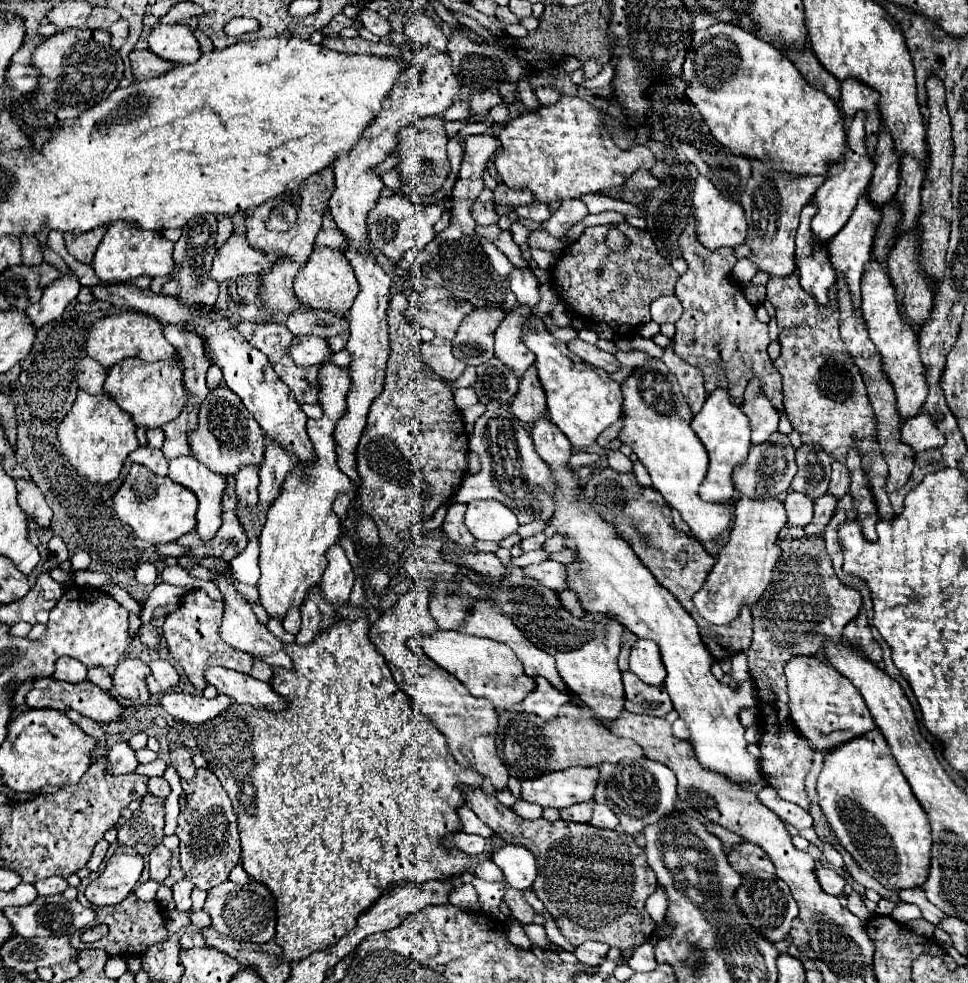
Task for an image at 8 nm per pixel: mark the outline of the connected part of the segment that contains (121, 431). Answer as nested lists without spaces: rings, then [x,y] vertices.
[[[78,389],[78,397],[70,413],[62,419],[58,427],[58,439],[64,455],[78,469],[80,475],[88,477],[92,483],[110,483],[118,477],[126,457],[138,449],[136,425],[108,393],[88,395],[84,389]]]

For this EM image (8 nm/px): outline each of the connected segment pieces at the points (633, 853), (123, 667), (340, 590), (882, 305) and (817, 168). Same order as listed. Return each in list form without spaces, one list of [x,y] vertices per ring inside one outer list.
[[[462,785],[464,805],[470,807],[488,827],[492,827],[494,833],[498,833],[506,843],[520,843],[526,845],[538,863],[538,877],[532,885],[536,897],[544,903],[546,911],[554,917],[558,923],[558,929],[572,945],[582,945],[584,941],[604,941],[610,947],[618,947],[620,951],[628,947],[638,947],[646,943],[650,933],[656,929],[654,919],[644,909],[644,901],[648,895],[654,893],[658,887],[656,875],[652,873],[650,865],[646,863],[644,849],[634,843],[632,835],[618,833],[616,829],[596,829],[588,823],[574,823],[558,819],[554,823],[546,819],[534,819],[526,821],[518,817],[512,809],[504,807],[496,795],[488,795],[482,791],[482,787],[470,787]]]
[[[134,657],[122,659],[112,675],[112,687],[120,697],[132,701],[134,705],[146,705],[150,691],[144,685],[144,679],[150,675],[150,667]]]
[[[340,543],[332,545],[332,549],[328,549],[326,553],[328,559],[328,567],[322,575],[322,595],[334,603],[336,607],[348,603],[352,585],[354,585],[354,571],[350,561],[344,555],[344,549],[340,547]]]
[[[872,259],[864,267],[864,277],[862,277],[862,313],[868,325],[870,339],[874,341],[874,345],[882,355],[884,373],[890,377],[896,389],[896,405],[900,417],[906,419],[916,415],[922,409],[928,395],[928,381],[918,349],[918,331],[900,317],[900,309],[896,305],[896,289],[892,289],[892,281],[888,277],[886,265],[876,263]]]
[[[716,23],[704,31],[694,31],[692,45],[682,67],[682,77],[688,83],[686,97],[696,105],[710,127],[710,133],[736,155],[770,161],[776,169],[788,173],[824,175],[828,165],[832,165],[832,161],[840,161],[848,149],[846,119],[836,101],[820,89],[816,91],[816,87],[804,79],[780,49],[760,41],[760,37],[742,31],[740,27]]]

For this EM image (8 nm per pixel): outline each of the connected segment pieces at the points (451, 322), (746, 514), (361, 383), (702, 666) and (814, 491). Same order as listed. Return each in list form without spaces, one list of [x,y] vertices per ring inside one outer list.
[[[430,287],[412,293],[406,315],[416,327],[428,327],[438,337],[454,339],[460,321],[472,311],[474,307],[470,303],[456,301],[448,289]]]
[[[764,495],[758,499],[738,497],[734,501],[734,507],[736,507],[734,513],[736,517],[730,541],[716,557],[716,565],[708,573],[704,587],[692,597],[698,613],[714,625],[732,623],[740,615],[740,609],[744,605],[752,607],[760,601],[762,593],[772,583],[774,569],[782,555],[782,549],[776,545],[778,531],[788,523],[788,515],[784,513],[784,503],[772,495]]]
[[[410,43],[410,47],[414,49],[414,57],[412,57],[412,63],[408,67],[408,71],[400,77],[400,85],[390,93],[390,97],[384,101],[384,109],[382,113],[372,121],[372,125],[368,129],[364,129],[364,135],[360,139],[360,145],[356,145],[350,153],[342,155],[340,159],[336,159],[336,165],[334,165],[334,175],[336,175],[336,189],[328,201],[330,205],[330,215],[334,217],[338,229],[344,233],[344,237],[348,237],[348,249],[346,249],[346,259],[350,261],[354,273],[356,273],[356,279],[360,283],[360,293],[356,295],[354,299],[354,305],[350,309],[350,339],[348,339],[348,345],[346,349],[352,353],[352,361],[350,361],[350,367],[352,367],[352,389],[348,393],[348,411],[346,415],[338,421],[336,425],[336,453],[338,453],[338,467],[348,473],[348,477],[352,481],[360,481],[358,479],[358,473],[356,473],[356,459],[354,459],[354,451],[356,451],[356,445],[358,445],[358,439],[362,435],[362,429],[366,425],[366,415],[368,415],[368,407],[370,403],[382,393],[382,387],[384,387],[384,373],[386,373],[386,361],[390,357],[390,339],[388,339],[388,323],[386,323],[386,309],[388,309],[388,303],[390,303],[390,287],[392,287],[392,279],[382,271],[376,255],[372,253],[370,249],[370,241],[368,241],[368,213],[376,207],[376,201],[380,199],[380,191],[384,187],[384,183],[372,175],[372,167],[378,165],[380,161],[384,161],[392,149],[396,147],[396,133],[400,127],[404,125],[410,125],[410,123],[416,123],[424,117],[430,117],[430,115],[440,115],[444,113],[460,95],[460,81],[454,77],[452,73],[452,59],[448,53],[440,53],[438,49],[432,49],[432,47],[416,47],[414,43]]]
[[[548,415],[536,419],[532,423],[530,435],[534,439],[534,447],[538,451],[538,455],[550,465],[554,479],[558,483],[558,491],[556,491],[556,513],[552,517],[552,521],[548,523],[548,529],[544,531],[548,537],[552,537],[554,533],[564,533],[566,535],[566,547],[578,551],[578,559],[580,565],[570,567],[568,565],[568,581],[570,581],[570,589],[578,593],[582,607],[590,613],[598,611],[604,615],[614,617],[616,621],[620,621],[628,631],[632,631],[636,637],[640,639],[652,639],[660,645],[660,653],[662,653],[662,661],[666,667],[666,681],[664,687],[674,703],[674,709],[678,711],[680,719],[686,723],[688,731],[690,731],[690,745],[694,747],[696,759],[702,767],[712,769],[724,777],[728,777],[732,783],[740,785],[742,789],[752,789],[752,785],[762,783],[764,777],[760,773],[760,763],[756,757],[752,757],[748,753],[748,741],[744,739],[744,725],[740,723],[738,713],[742,709],[754,709],[756,705],[756,687],[752,685],[752,677],[748,677],[746,681],[742,681],[742,685],[738,687],[730,687],[720,683],[712,671],[712,657],[708,653],[708,647],[702,643],[696,621],[686,613],[686,609],[674,599],[672,593],[668,593],[668,589],[664,589],[656,577],[642,565],[642,561],[636,557],[636,553],[630,549],[630,545],[616,535],[616,529],[612,525],[608,525],[606,521],[600,519],[600,515],[588,507],[584,501],[580,501],[580,491],[578,491],[578,481],[574,479],[572,469],[568,469],[568,459],[572,455],[572,445],[568,441],[568,437],[564,437],[564,433],[560,433],[560,429],[556,429],[556,425],[552,425],[548,421]]]
[[[802,445],[796,451],[798,473],[792,479],[790,489],[802,491],[812,499],[818,499],[828,491],[830,473],[832,473],[832,457],[820,449],[820,445]]]

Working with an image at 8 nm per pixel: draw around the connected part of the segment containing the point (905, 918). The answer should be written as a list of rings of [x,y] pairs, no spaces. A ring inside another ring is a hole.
[[[894,907],[890,917],[900,923],[910,923],[912,919],[918,919],[918,909],[916,907]]]

